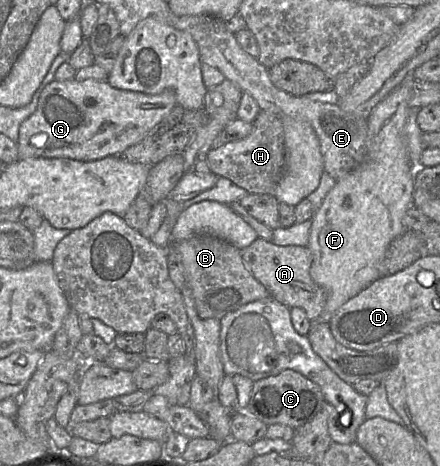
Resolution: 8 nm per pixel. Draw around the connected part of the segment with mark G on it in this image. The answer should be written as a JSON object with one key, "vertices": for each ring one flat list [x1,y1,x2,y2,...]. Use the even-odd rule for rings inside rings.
{"vertices":[[107,80,56,81,41,92,36,111,19,128,18,160,69,158,94,161,121,155,177,106,172,89,151,95,112,87]]}

